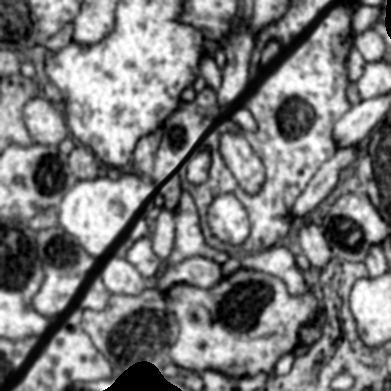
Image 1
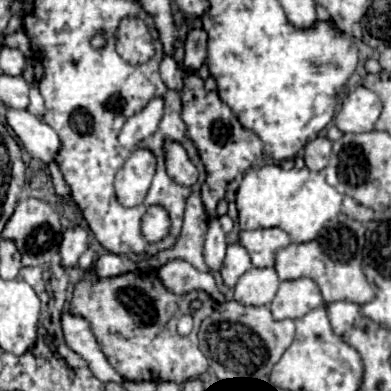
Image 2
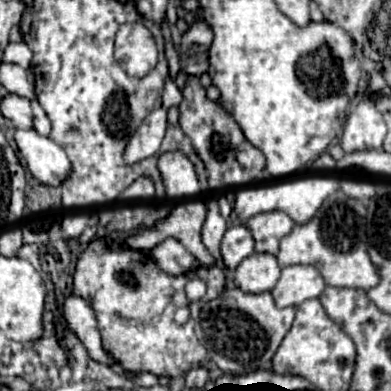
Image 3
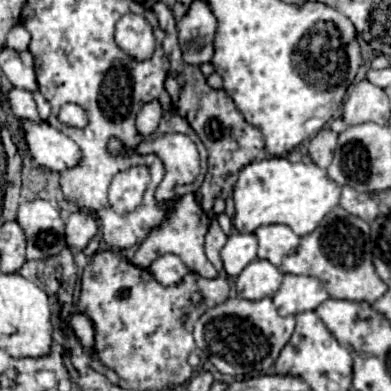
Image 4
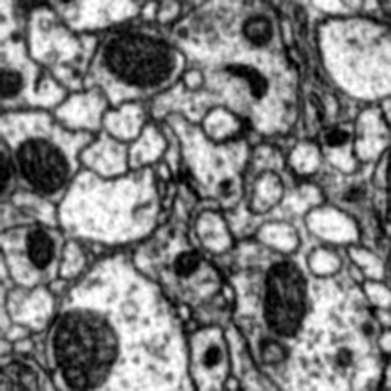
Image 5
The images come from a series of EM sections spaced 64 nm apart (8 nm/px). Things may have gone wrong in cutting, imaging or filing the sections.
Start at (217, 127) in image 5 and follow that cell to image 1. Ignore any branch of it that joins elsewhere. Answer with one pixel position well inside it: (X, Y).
(200, 271)

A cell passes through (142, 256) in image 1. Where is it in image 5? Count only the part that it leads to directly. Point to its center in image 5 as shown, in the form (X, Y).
(147, 149)

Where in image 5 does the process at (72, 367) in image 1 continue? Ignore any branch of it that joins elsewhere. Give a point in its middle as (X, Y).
(67, 55)

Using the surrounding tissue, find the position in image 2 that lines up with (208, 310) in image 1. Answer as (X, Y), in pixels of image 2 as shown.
(173, 318)

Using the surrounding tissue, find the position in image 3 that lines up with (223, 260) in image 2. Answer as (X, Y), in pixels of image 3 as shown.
(222, 247)

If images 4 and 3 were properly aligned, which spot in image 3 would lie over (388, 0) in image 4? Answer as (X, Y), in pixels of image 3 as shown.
(389, 10)

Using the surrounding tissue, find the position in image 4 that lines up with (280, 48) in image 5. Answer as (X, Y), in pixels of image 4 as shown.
(96, 334)

